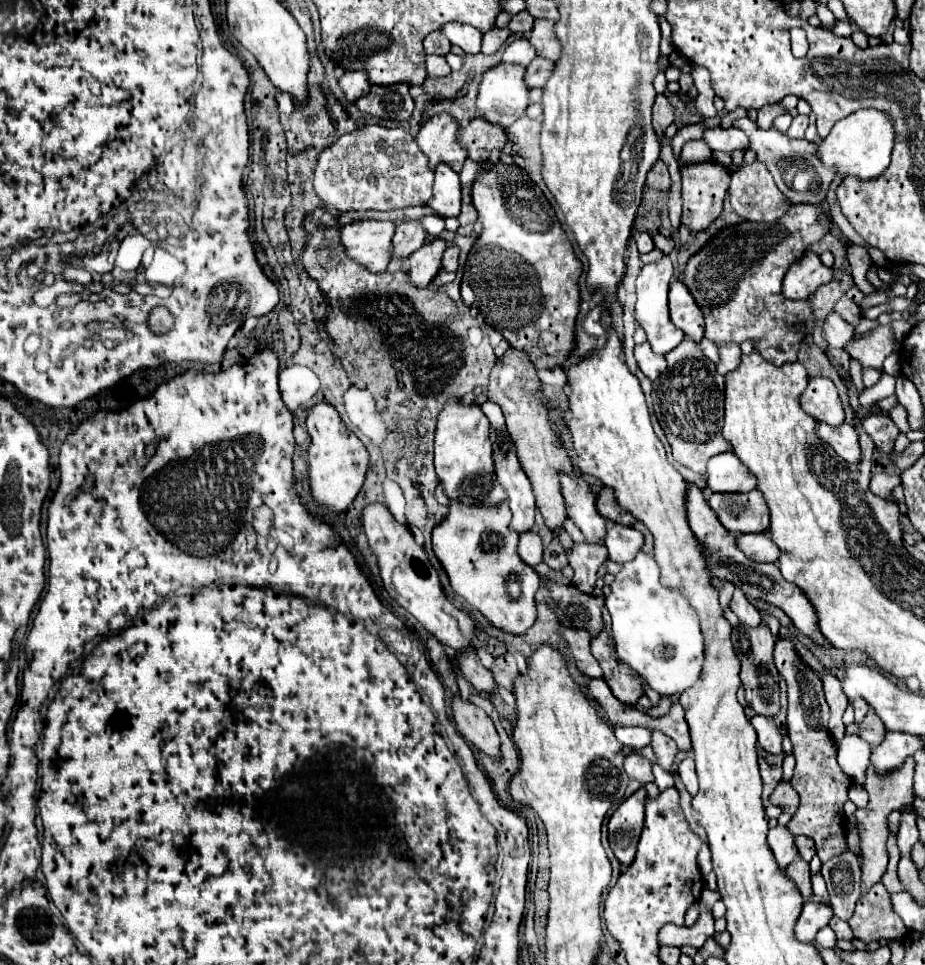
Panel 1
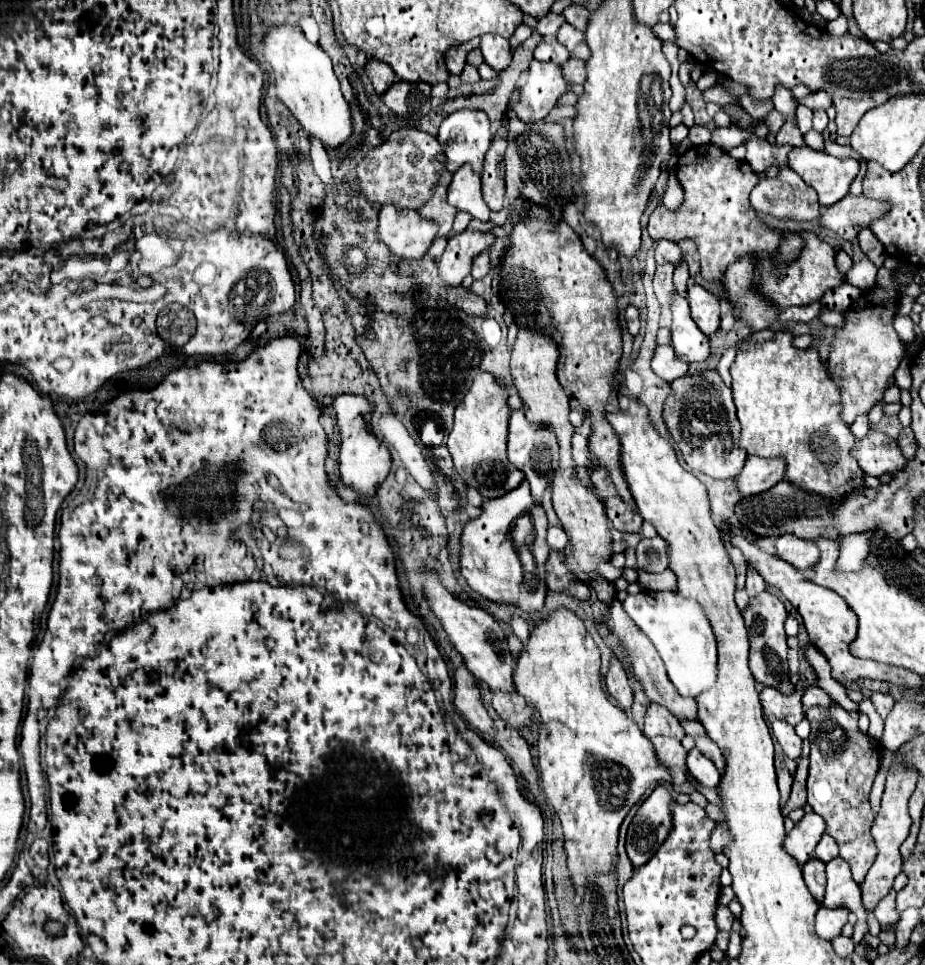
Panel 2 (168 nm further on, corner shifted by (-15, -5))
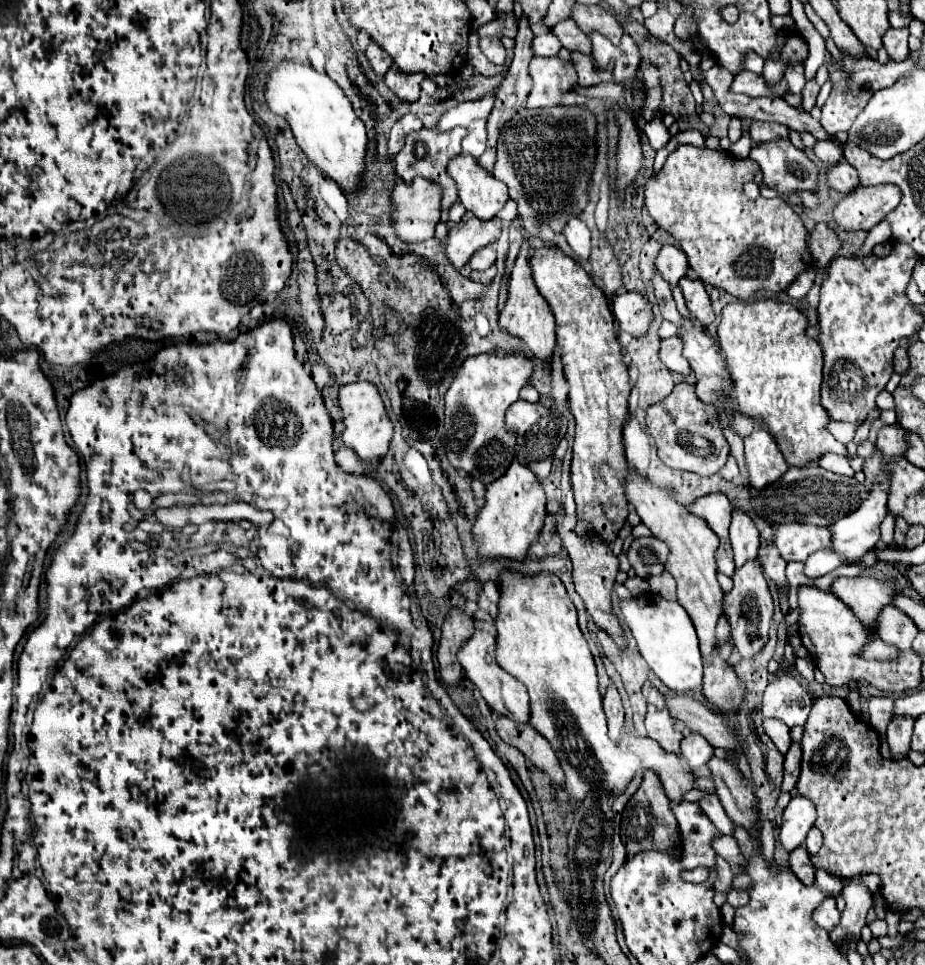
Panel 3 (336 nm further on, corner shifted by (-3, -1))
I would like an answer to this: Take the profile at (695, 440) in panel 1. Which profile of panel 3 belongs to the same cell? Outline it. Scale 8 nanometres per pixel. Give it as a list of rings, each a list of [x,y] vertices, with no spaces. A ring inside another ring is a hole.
[[[687,381],[677,383],[663,401],[647,409],[647,433],[653,437],[661,461],[673,469],[709,477],[719,473],[719,469],[727,463],[729,445],[721,433],[717,411],[713,405],[699,401],[695,395],[695,385]]]

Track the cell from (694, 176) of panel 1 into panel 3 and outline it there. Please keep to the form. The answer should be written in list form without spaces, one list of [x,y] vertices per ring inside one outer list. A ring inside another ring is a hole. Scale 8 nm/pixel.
[[[679,145],[673,153],[669,153],[663,169],[645,185],[645,207],[649,215],[661,229],[671,233],[681,243],[681,249],[689,259],[689,267],[703,283],[723,289],[741,301],[751,301],[759,291],[785,291],[803,271],[815,265],[815,259],[807,247],[807,229],[803,227],[799,215],[783,199],[759,197],[751,201],[743,197],[743,183],[753,179],[753,175],[759,171],[755,161],[737,157],[709,157],[709,151],[715,149]]]

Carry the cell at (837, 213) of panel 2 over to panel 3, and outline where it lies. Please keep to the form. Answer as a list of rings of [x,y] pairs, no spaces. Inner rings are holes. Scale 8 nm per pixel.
[[[895,185],[857,187],[833,209],[835,223],[845,231],[869,231],[901,201]]]

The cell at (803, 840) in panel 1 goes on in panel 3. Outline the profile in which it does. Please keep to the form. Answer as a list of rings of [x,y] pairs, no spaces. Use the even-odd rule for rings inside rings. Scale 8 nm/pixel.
[[[813,827],[809,833],[807,833],[807,839],[805,839],[805,847],[809,851],[809,855],[817,855],[819,849],[821,849],[821,833],[817,827]]]

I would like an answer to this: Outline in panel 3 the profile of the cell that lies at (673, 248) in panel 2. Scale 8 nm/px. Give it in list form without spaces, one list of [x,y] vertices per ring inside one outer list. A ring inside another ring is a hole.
[[[663,245],[655,259],[655,267],[663,275],[663,279],[667,279],[671,285],[677,285],[689,265],[687,265],[687,257],[681,249],[677,249],[673,245]]]

